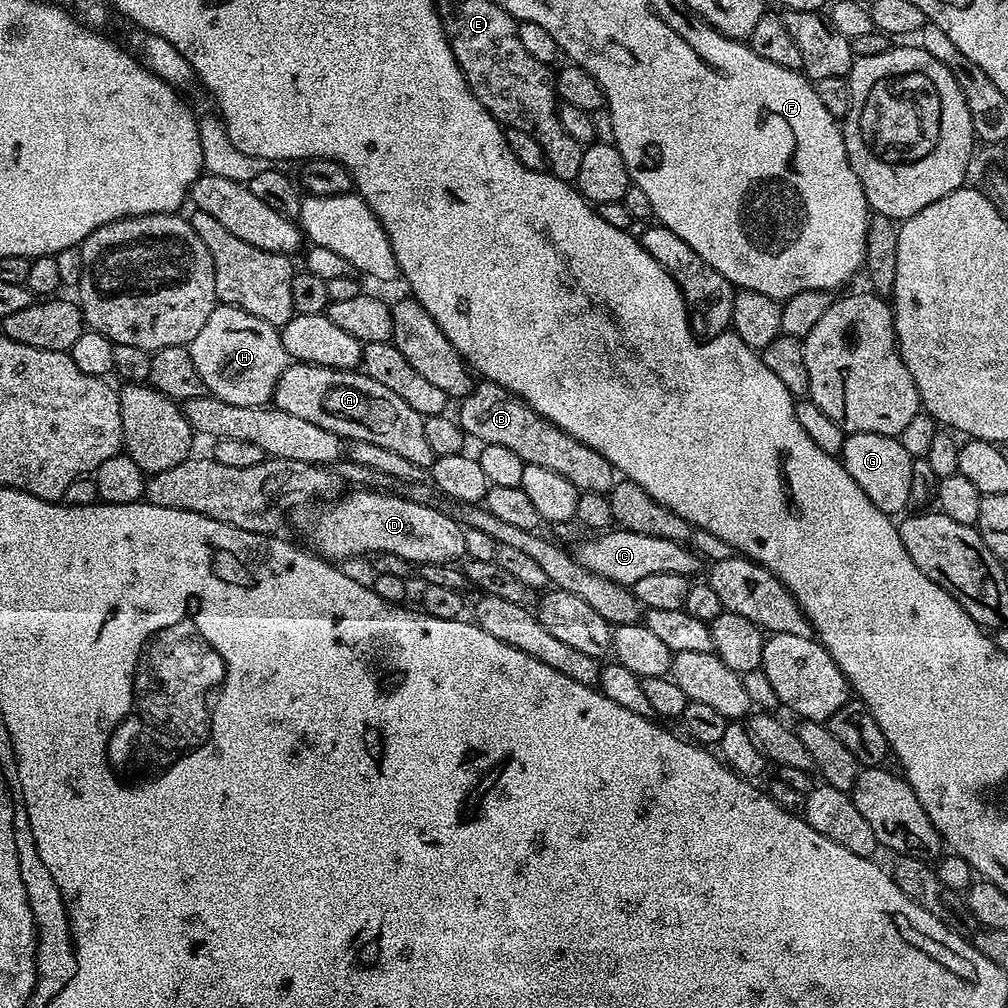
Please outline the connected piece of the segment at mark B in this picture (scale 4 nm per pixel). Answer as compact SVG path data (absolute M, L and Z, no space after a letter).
M487 382L477 383L472 393L459 401L458 408L458 419L465 437L472 439L473 436L484 444L506 446L507 449L514 450L525 464L554 470L554 474L562 474L562 478L574 482L574 486L581 492L607 494L616 485L616 469L610 462L606 462L606 458L602 458L602 454L598 454L598 450L590 450L590 446L578 442L578 438L570 438L566 430L542 418L542 414L535 412L525 400L502 386Z

